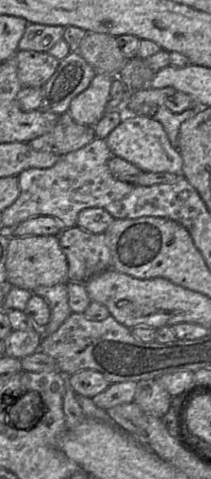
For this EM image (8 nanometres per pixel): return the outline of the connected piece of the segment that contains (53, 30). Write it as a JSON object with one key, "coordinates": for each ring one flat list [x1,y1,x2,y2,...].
{"coordinates":[[29,23,22,35,18,50,48,52,58,41,63,39,65,27]]}

